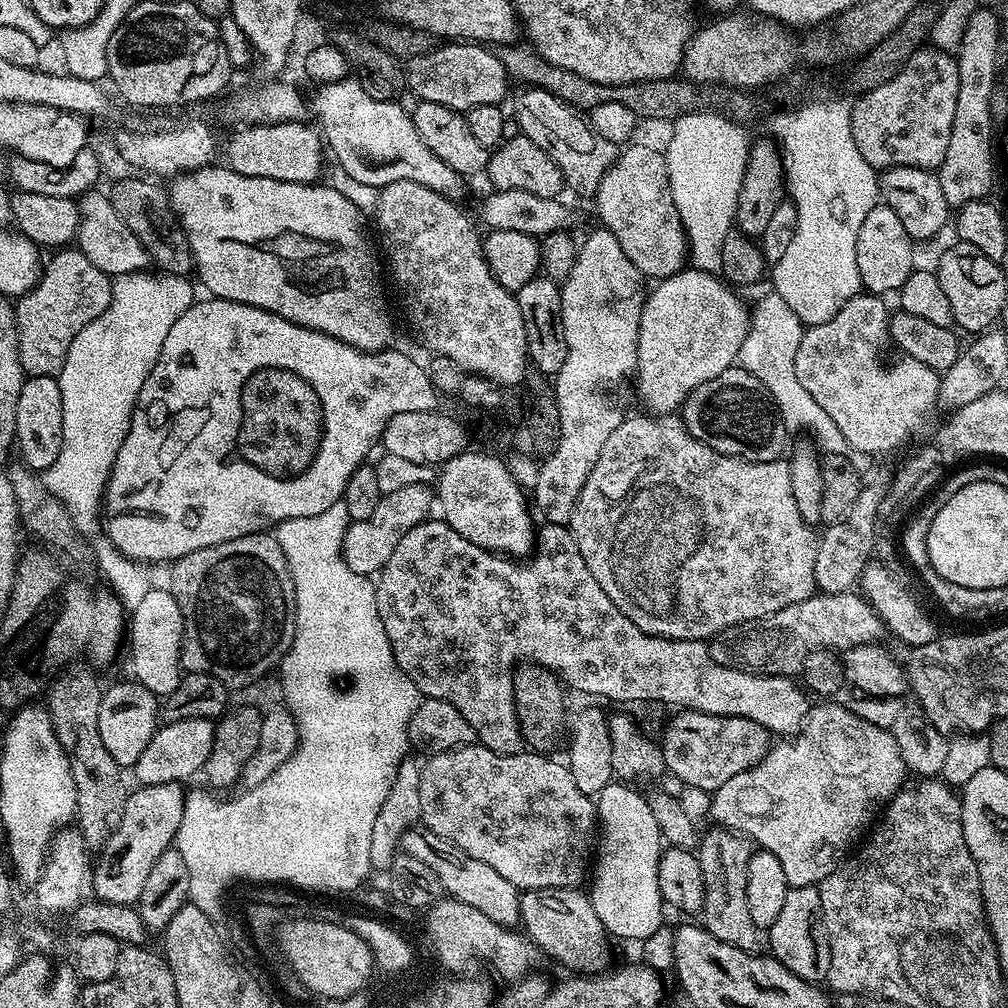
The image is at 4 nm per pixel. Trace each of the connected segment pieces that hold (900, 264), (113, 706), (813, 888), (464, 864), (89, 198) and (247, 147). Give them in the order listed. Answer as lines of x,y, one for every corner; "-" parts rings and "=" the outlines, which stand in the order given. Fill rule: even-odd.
877,202
870,210
870,214
866,214
866,219
862,222
862,230
858,230
856,253
861,285
872,294
899,293
906,278
910,278
914,270
912,248
914,242
906,234
906,226
902,226
902,218
894,214
889,204
=
129,682
112,684
109,688
107,685
103,689
98,710
98,732
102,734
102,743
106,750
110,750
110,758
114,758
114,762
118,762
121,769
131,769
138,762
138,758
142,758
142,750
146,750
150,738
156,733
161,716
161,701
157,693
146,690
146,686
=
817,885
789,887
786,903
774,918
774,926
767,929
771,955
775,956
790,974
798,974
807,984
819,985
830,970
830,946
826,938
826,926
822,918
822,898
=
413,826
404,831
404,837
400,840
400,848
403,855
418,858
418,862
426,862
426,866
430,866
430,870
438,874
438,882
451,899
466,902
466,906
474,906
474,910
482,910
482,914
486,914
490,922
498,922
498,926
516,928
520,924
521,889
506,882
506,878
502,878
502,874
498,874
492,867
486,866
486,862
478,862
478,858
470,858
470,854
458,850
458,846
446,842
446,838
438,838
438,834
434,834
429,828
423,826
=
100,190
84,193
78,200
80,206
80,225
76,231
75,247
80,249
98,270
110,277
125,276
131,272
143,272
149,267
148,251
134,238
134,230
122,222
118,210
114,210
111,199
=
291,120
281,124
249,124
228,140
227,167
250,178
274,178
278,182
314,184
321,179
326,145
311,123

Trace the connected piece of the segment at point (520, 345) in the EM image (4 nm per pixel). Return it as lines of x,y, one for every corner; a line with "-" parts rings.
390,182
390,186
379,189
379,194
374,219
383,259
384,256
388,259
386,272
392,275
404,303
404,312
413,330
420,335
421,342
429,348
429,353
454,358
465,373
485,376
498,385
523,385
530,361
522,310
518,310
515,295
496,281
490,266
484,261
482,236
476,233
474,220
472,225
471,218
456,205
459,203
455,199
438,194
418,182

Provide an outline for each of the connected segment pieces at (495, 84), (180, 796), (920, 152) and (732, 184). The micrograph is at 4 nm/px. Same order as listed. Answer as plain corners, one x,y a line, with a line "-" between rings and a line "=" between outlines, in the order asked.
471,42
441,43
432,51
407,61
406,73
407,87
417,101
442,102
442,106
450,106
454,111
463,113
469,112
474,106
503,105
505,103
504,95
508,92
508,84
510,85
508,71
502,66
495,51
=
183,783
174,784
146,784
129,791
128,801
122,810
122,822
110,834
110,838
99,849
100,857
94,860
92,873
92,889
95,899
106,904
130,904
135,905
142,894
142,886
146,886
146,878
150,875
150,870
154,862
162,854
162,850
173,847
178,826
182,826
182,810
184,809
184,798
186,788
=
921,46
890,82
863,93
853,103
852,133
858,154
877,170
898,166
939,169
946,158
946,146
950,146
957,102
955,55
933,46
=
719,110
687,112
671,125
672,137
669,138
668,148
664,152
674,206
682,218
682,226
688,239
688,260
691,267
703,272
720,272
722,246
726,242
726,234
734,228
738,194
742,190
742,180
750,155
750,140
748,144
747,134
739,127
741,125
735,119
725,116

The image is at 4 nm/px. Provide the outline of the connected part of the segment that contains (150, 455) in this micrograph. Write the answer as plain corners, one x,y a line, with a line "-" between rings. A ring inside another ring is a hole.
197,299
188,307
186,314
170,326
170,334
166,334
166,342
162,342
162,354
158,354
154,370
150,370
146,382
142,382
142,390
130,418
130,430
118,450
118,458
114,458
112,473
104,491
102,532
107,543
128,559
149,565
160,564
163,560
174,562
186,554
194,554
194,550
218,546
234,538
271,529
283,520
310,518
310,514
330,510
330,506
341,503
350,474
354,474
354,470
369,459
372,447
381,443
384,427
390,418
396,414
410,414
414,410
435,412
438,408
438,393
430,382
425,365
411,360
404,352
363,352
330,334
298,326
261,308
246,306
242,302
203,299

